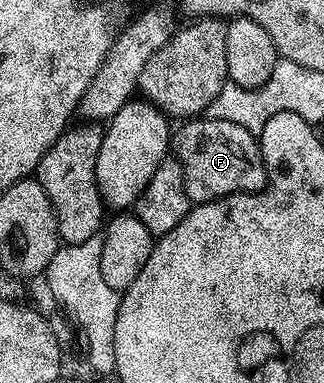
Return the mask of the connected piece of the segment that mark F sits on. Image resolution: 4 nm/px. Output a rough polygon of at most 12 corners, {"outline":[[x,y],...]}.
{"outline":[[211,116],[175,133],[193,205],[260,193],[254,134]]}

